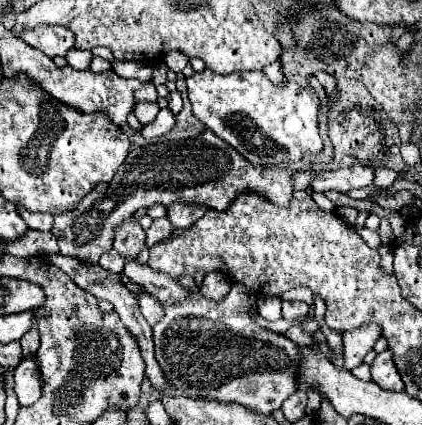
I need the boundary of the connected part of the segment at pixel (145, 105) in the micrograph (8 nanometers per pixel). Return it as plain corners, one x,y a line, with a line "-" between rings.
135,102
135,116
141,124
151,124
159,112
157,102

